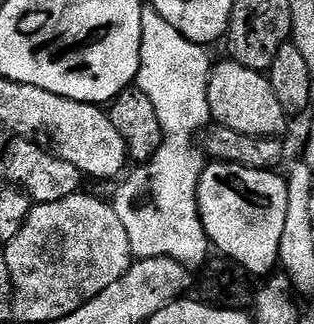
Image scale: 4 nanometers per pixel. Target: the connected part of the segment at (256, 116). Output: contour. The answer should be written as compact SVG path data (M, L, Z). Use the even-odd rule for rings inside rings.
M234 61L216 62L211 69L207 97L212 120L218 126L228 127L237 133L257 137L279 137L289 123L289 117L281 109L277 96L273 94L270 78L262 71L245 69L245 65Z

